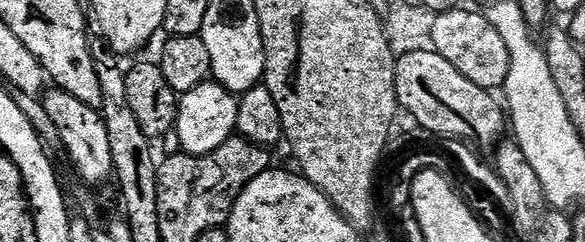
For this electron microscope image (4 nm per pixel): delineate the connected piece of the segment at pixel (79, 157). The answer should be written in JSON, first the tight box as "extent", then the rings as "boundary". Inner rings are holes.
{"extent":[41,89,114,183],"boundary":[[[51,89],[42,96],[41,111],[49,122],[55,126],[61,142],[67,146],[67,155],[79,175],[87,183],[103,183],[111,179],[114,172],[112,150],[110,149],[108,130],[102,114],[96,108],[77,101],[69,93]],[[51,91],[51,92],[50,92]]]}

